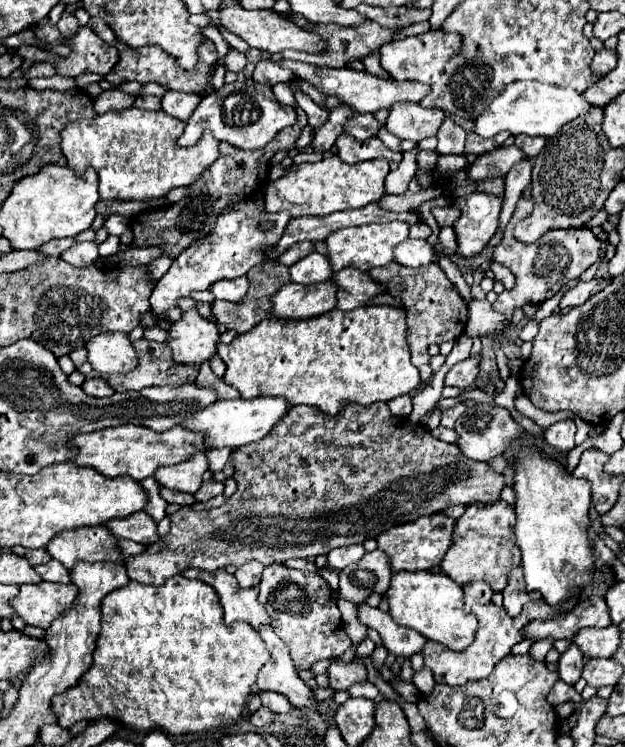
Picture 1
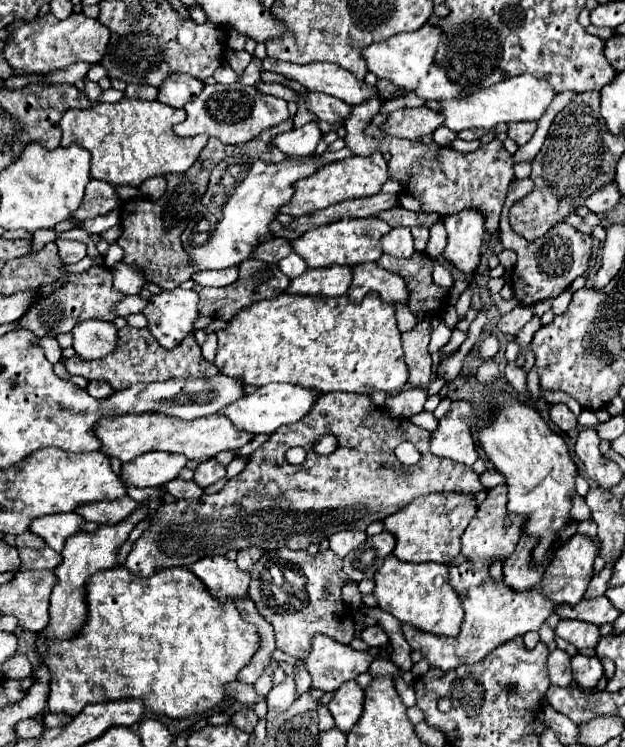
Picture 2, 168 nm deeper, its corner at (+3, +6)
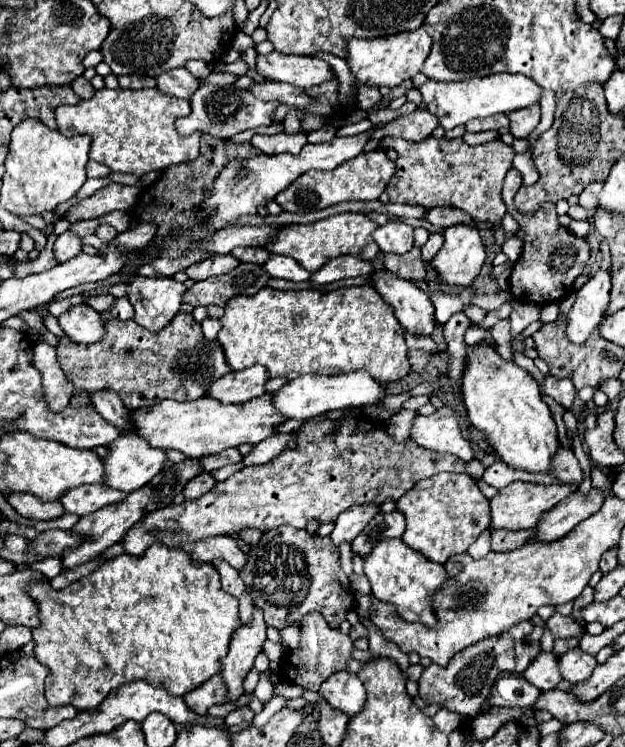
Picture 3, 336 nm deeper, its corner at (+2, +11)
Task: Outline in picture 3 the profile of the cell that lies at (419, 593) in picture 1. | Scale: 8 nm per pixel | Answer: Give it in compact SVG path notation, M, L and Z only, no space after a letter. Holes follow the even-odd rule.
M388 539L376 545L376 549L372 549L372 555L364 559L364 573L370 579L372 595L384 603L390 603L400 617L406 621L424 623L428 627L438 623L432 595L436 595L436 591L448 579L444 565L438 565L412 551L402 543L402 539Z

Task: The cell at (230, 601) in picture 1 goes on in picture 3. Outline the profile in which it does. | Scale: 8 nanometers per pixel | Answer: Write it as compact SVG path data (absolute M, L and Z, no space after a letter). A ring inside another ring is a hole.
M212 537L208 541L200 541L200 545L196 545L190 557L196 563L212 563L216 559L222 559L238 571L246 563L246 555L232 537Z

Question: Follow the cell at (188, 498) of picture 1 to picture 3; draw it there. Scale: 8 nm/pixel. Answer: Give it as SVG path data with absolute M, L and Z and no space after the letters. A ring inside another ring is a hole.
M200 473L200 475L196 475L194 479L190 479L188 483L186 483L186 487L184 487L184 497L188 497L188 499L198 499L198 497L202 497L204 493L208 493L212 487L214 487L214 477L210 475L210 473Z

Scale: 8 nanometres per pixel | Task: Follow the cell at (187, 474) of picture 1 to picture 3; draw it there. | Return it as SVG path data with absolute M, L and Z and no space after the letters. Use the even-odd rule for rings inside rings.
M122 433L104 457L104 481L108 487L132 493L144 487L164 467L166 451L144 445L144 439Z

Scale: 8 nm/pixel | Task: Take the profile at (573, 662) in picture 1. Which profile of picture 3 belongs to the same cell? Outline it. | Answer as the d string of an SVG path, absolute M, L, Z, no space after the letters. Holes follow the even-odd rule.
M542 651L536 657L536 661L532 661L532 665L524 671L524 677L542 691L554 689L562 681L558 669L558 657L552 651Z

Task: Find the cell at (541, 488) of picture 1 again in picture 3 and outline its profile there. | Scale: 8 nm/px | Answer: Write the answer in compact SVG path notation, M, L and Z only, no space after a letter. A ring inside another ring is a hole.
M478 347L470 353L462 377L462 399L470 423L486 437L500 461L528 473L550 473L552 457L560 449L556 423L540 399L538 383L518 365L504 361L496 349Z

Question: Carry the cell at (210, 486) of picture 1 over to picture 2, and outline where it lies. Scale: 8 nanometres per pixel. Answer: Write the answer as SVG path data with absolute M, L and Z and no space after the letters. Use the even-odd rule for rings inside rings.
M213 458L213 460L207 460L207 462L203 462L203 464L197 466L193 480L195 480L197 486L207 488L207 486L215 484L217 480L221 480L223 476L225 476L225 466L219 464L219 462Z

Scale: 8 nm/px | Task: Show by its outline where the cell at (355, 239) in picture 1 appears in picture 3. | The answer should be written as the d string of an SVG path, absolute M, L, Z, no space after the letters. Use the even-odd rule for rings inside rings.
M340 213L340 215L332 215L332 217L320 219L320 221L308 223L308 225L288 225L266 247L270 249L270 253L290 255L306 271L314 273L328 259L338 257L338 255L354 255L354 257L360 257L364 261L374 261L376 255L380 253L378 245L372 239L372 233L376 227L378 225L364 213Z

